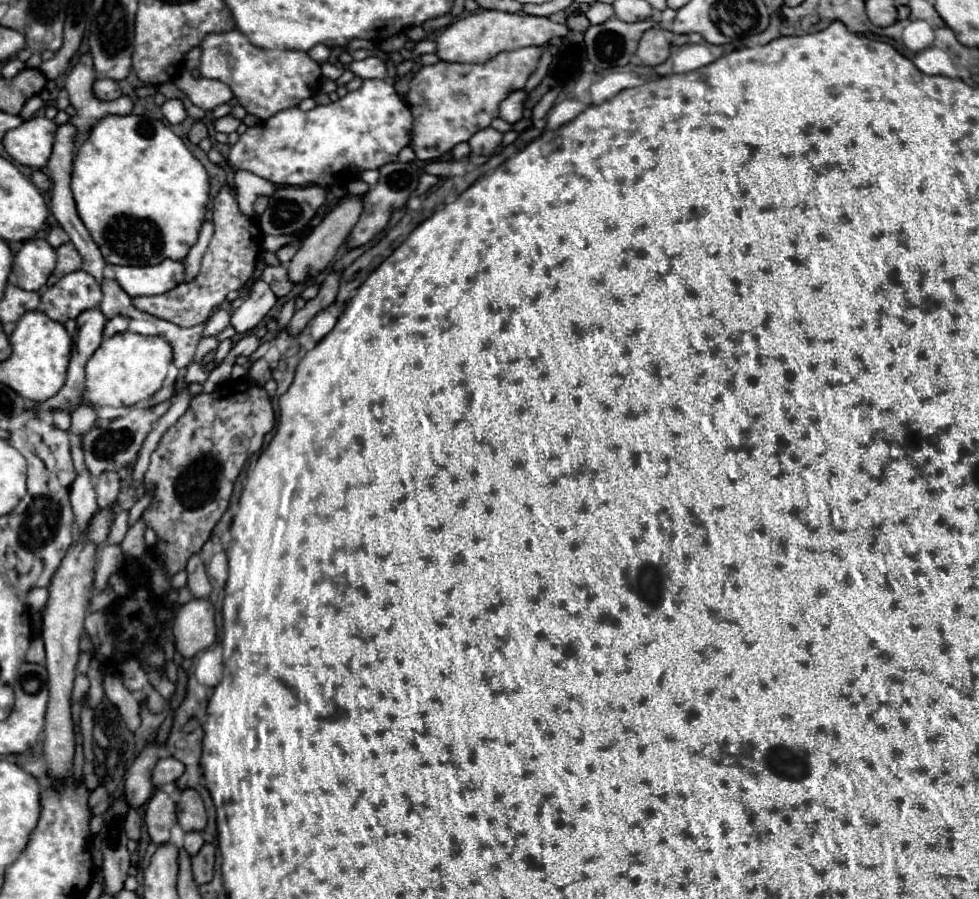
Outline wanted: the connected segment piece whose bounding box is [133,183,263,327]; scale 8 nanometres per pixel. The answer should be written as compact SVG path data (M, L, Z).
M229 183L223 185L223 189L219 191L219 195L213 201L213 225L215 225L215 233L207 247L207 253L203 255L199 277L191 283L181 283L175 289L161 293L161 295L135 297L133 305L139 311L145 311L145 313L155 315L165 321L171 321L179 327L193 327L193 325L205 323L209 319L211 311L215 311L227 299L227 295L231 291L237 291L247 283L247 279L253 275L255 263L259 259L263 233L261 233L257 221L239 209L237 191Z

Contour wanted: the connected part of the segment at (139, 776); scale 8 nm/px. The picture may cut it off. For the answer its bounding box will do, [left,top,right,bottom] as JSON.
[125,743,157,809]

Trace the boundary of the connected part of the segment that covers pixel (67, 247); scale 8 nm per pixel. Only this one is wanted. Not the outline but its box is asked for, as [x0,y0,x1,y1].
[47,243,81,285]

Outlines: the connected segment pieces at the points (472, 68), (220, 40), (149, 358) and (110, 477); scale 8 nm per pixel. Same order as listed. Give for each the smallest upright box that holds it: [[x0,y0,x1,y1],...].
[[407,47,541,161],[201,29,323,121],[85,331,173,407],[95,473,121,509]]

